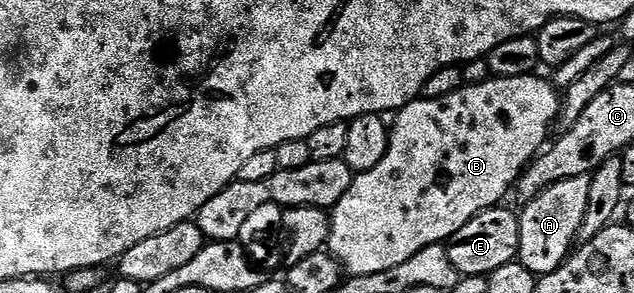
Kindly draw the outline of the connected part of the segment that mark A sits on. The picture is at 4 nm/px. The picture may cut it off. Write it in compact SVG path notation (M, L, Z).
M590 175L556 181L556 185L544 189L532 202L521 208L523 211L520 211L518 221L520 225L518 259L534 276L541 277L552 273L570 258L572 248L578 239L578 230L584 221L584 213L588 209L589 184Z

